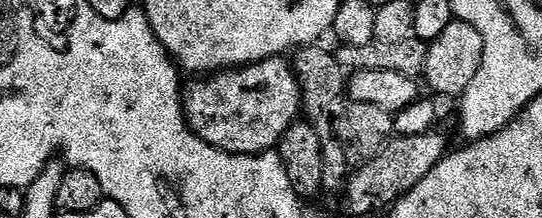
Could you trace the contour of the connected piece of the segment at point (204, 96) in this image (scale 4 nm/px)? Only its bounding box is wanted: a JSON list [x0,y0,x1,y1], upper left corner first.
[184,58,301,156]

